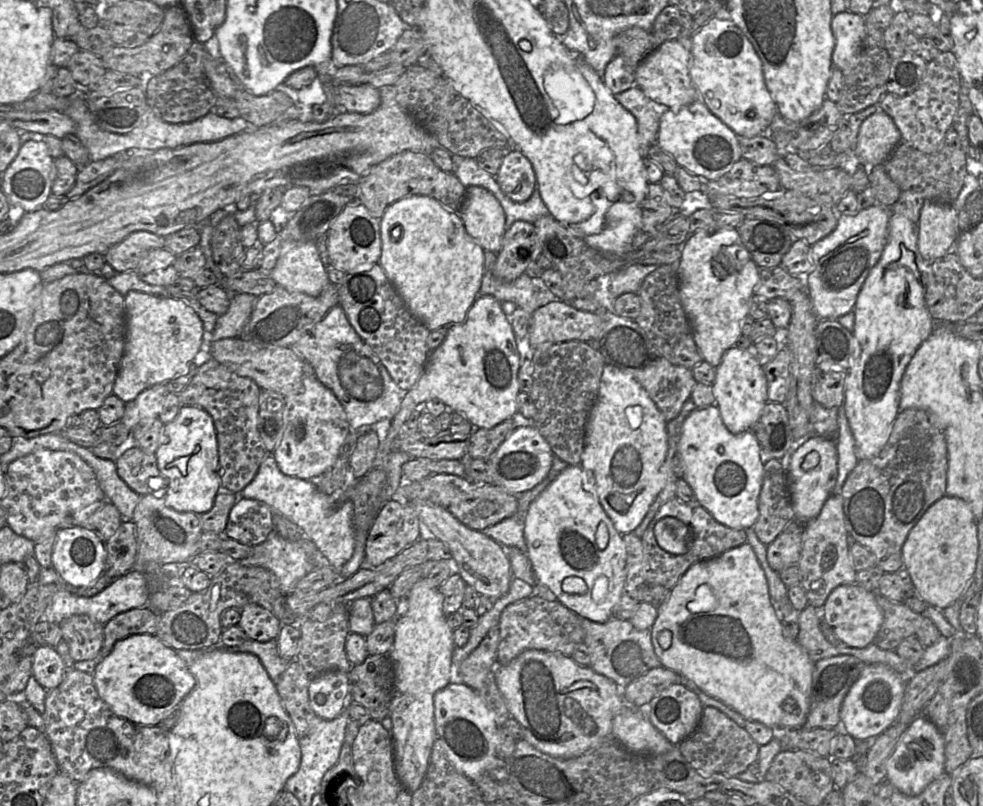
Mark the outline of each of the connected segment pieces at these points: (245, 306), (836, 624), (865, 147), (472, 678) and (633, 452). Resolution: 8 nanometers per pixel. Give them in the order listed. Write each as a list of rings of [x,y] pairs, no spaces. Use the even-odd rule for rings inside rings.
[[[230,293],[228,310],[218,316],[210,341],[235,338],[248,323],[258,297],[247,293]]]
[[[857,583],[840,585],[834,588],[823,606],[823,620],[830,626],[835,635],[847,646],[865,648],[874,643],[884,617],[877,605],[875,593]]]
[[[878,110],[861,123],[853,151],[869,175],[869,168],[884,164],[900,142],[901,134],[893,119]]]
[[[499,625],[492,627],[479,646],[462,661],[458,669],[458,679],[478,692],[489,672],[497,665]]]
[[[606,364],[604,366],[601,379],[599,390],[597,394],[597,398],[595,403],[590,410],[588,420],[586,423],[586,436],[585,436],[585,446],[583,452],[581,454],[581,463],[580,466],[582,468],[582,480],[583,486],[586,490],[590,491],[594,496],[597,497],[600,504],[602,505],[603,509],[613,522],[616,530],[624,535],[626,533],[633,532],[638,525],[644,519],[646,513],[648,512],[651,504],[655,500],[658,493],[662,490],[662,488],[666,484],[666,469],[665,469],[665,458],[668,451],[668,442],[667,442],[667,422],[658,409],[654,401],[651,399],[647,391],[644,387],[630,374],[627,374],[617,368],[616,366]]]

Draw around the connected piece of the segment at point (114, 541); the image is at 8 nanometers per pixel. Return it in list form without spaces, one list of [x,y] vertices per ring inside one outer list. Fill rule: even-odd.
[[[122,522],[106,542],[106,550],[103,575],[116,579],[132,570],[137,554],[136,525]]]

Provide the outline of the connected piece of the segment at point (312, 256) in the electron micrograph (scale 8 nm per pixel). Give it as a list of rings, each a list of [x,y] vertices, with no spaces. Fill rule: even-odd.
[[[315,242],[281,253],[270,277],[288,291],[310,296],[318,296],[330,283]]]

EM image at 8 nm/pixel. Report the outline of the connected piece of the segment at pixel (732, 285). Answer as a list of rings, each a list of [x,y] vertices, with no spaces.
[[[717,228],[714,231],[698,231],[688,237],[681,246],[678,278],[679,298],[691,325],[696,346],[703,360],[716,368],[725,351],[734,347],[742,335],[741,325],[749,315],[750,300],[760,281],[760,268],[742,243],[737,229]]]

